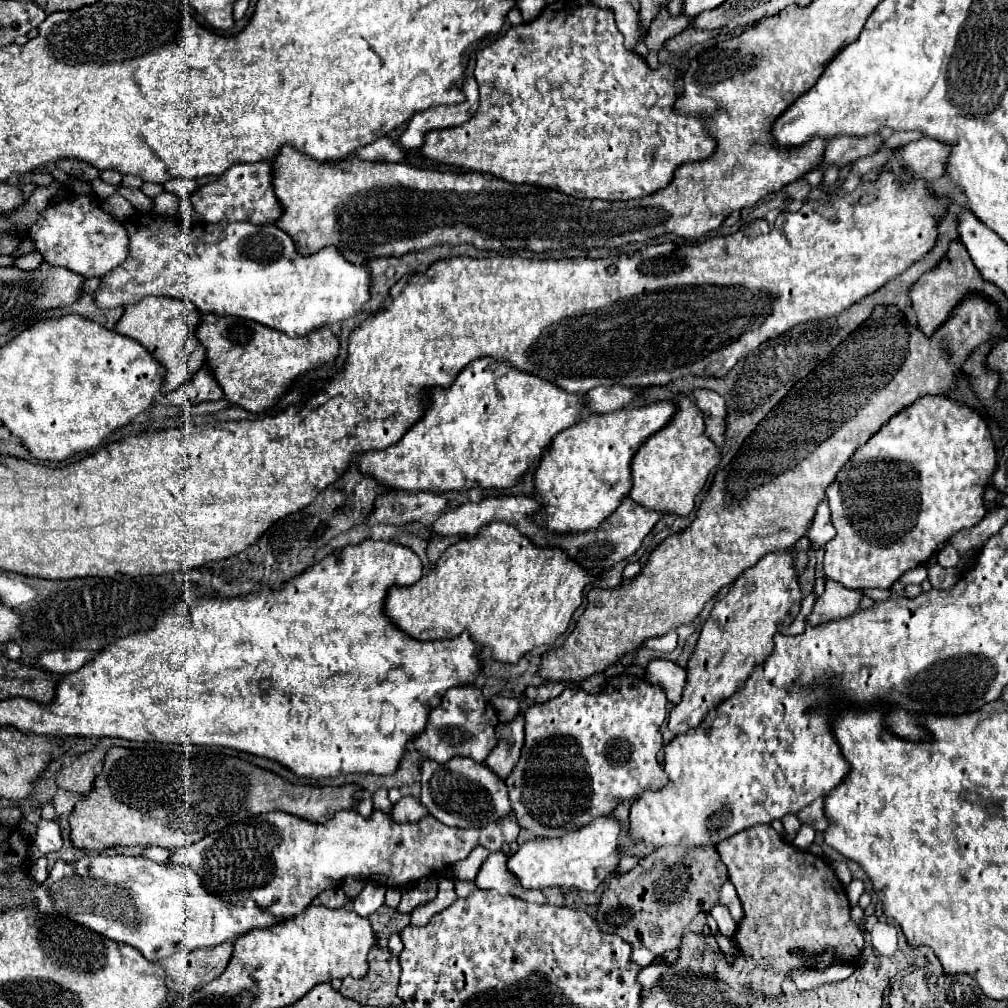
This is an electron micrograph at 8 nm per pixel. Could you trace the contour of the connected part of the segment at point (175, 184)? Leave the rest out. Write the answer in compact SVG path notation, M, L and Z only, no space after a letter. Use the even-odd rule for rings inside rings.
M175 178L175 180L169 180L167 184L163 184L163 188L169 190L169 192L173 192L173 194L179 194L179 198L187 198L197 188L197 184L191 182L191 180Z

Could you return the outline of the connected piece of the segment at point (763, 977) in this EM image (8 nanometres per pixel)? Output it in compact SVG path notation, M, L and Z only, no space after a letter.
M769 824L747 828L747 832L731 836L731 840L723 840L717 852L729 870L729 880L739 894L745 914L737 924L735 934L731 936L735 954L725 956L725 960L719 960L715 964L715 978L727 982L729 986L735 986L735 990L741 994L763 998L779 996L783 992L783 982L791 976L793 970L815 970L817 958L829 948L837 960L851 964L857 962L863 952L863 934L849 918L849 902L843 892L843 884L833 876L831 866L823 858L801 852L795 846L783 842Z

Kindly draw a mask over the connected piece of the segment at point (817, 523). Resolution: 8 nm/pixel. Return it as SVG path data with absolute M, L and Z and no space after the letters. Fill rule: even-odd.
M821 502L819 508L817 508L817 514L815 514L811 532L809 532L809 540L815 542L815 544L819 544L819 546L825 546L833 536L835 536L835 528L831 526L827 502Z

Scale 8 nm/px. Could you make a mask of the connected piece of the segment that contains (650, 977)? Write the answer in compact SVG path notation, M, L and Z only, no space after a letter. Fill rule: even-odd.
M651 964L647 968L641 968L637 974L637 982L643 990L649 990L653 984L657 984L659 976L665 972L665 964Z

